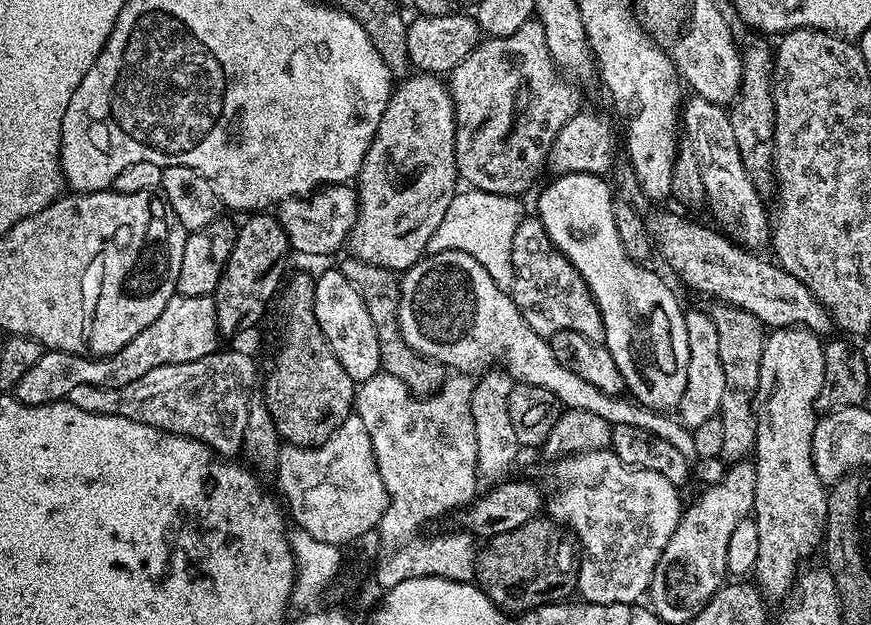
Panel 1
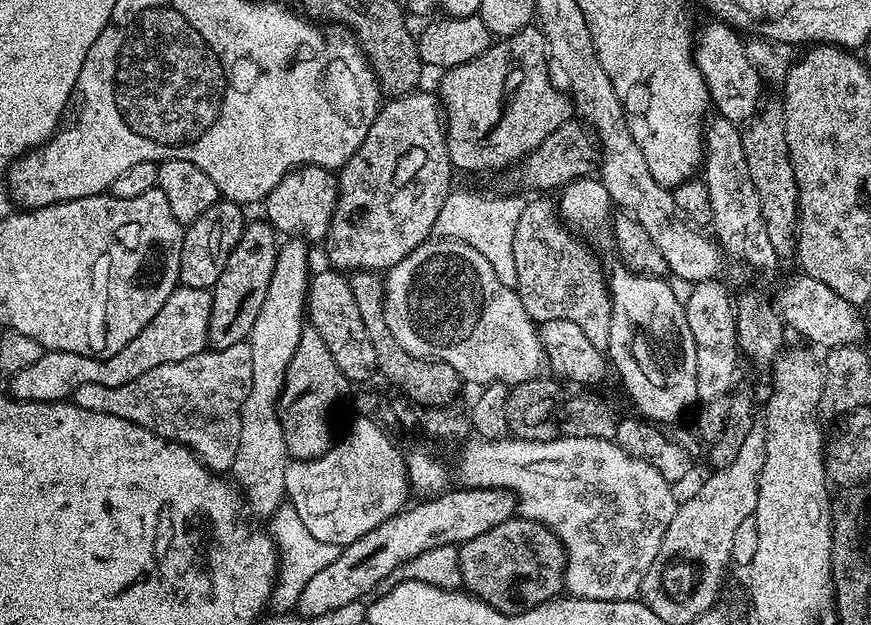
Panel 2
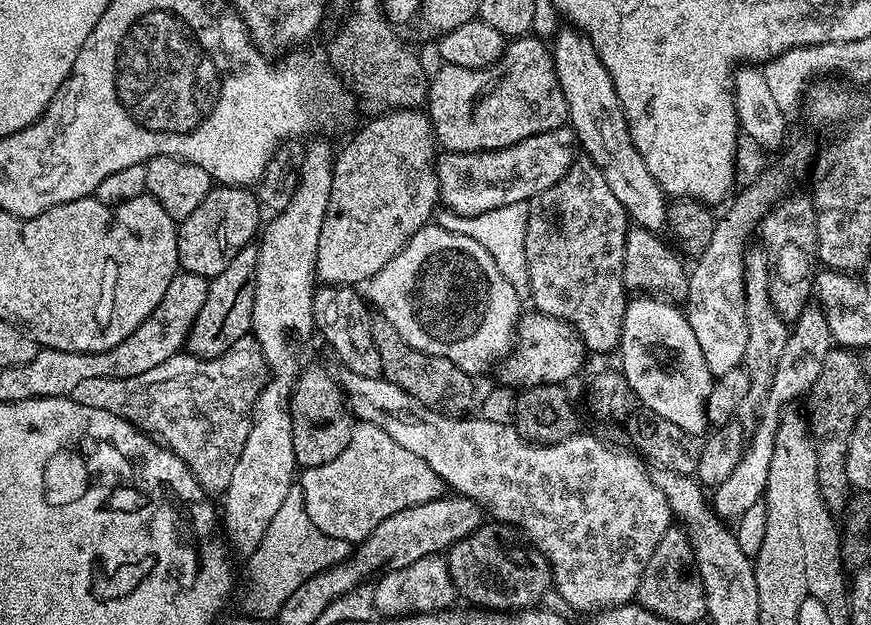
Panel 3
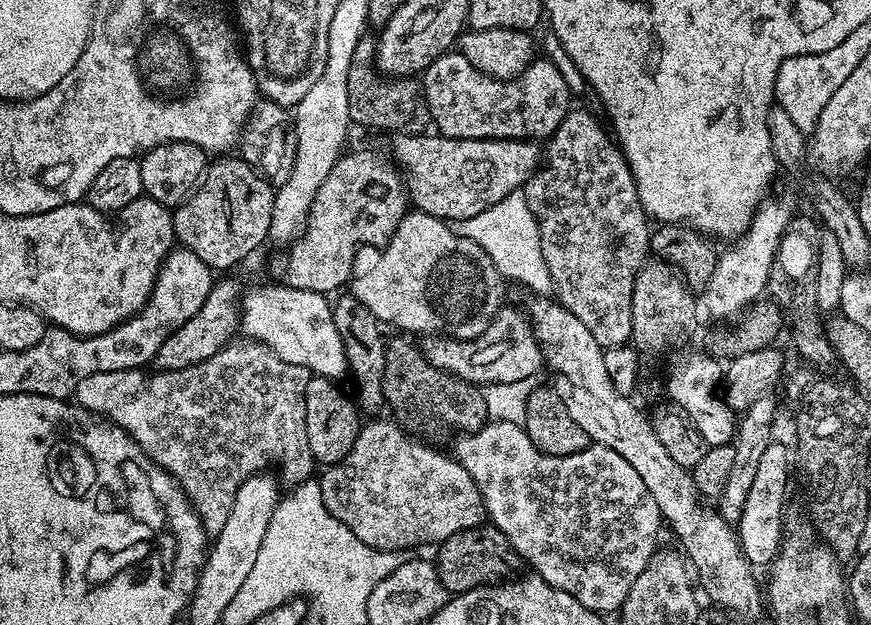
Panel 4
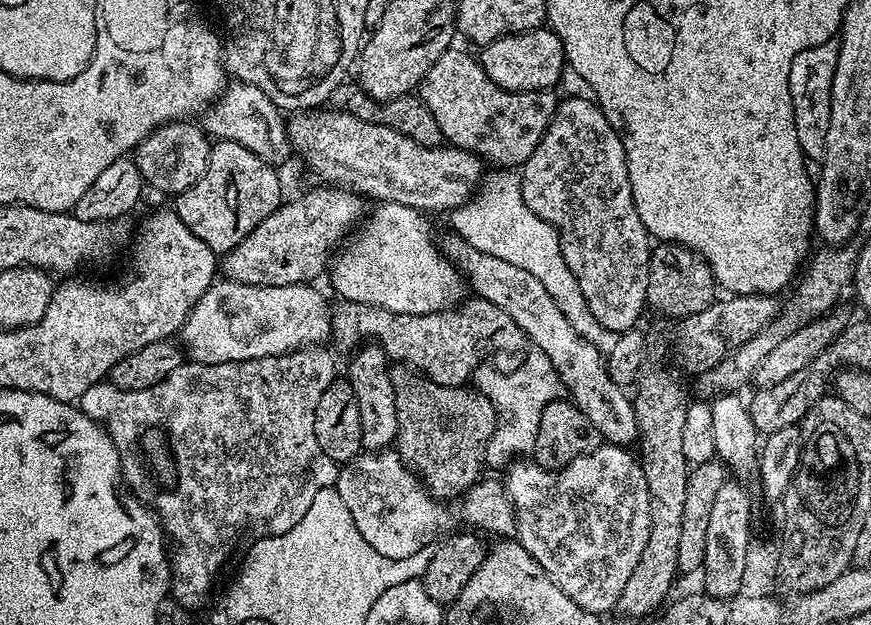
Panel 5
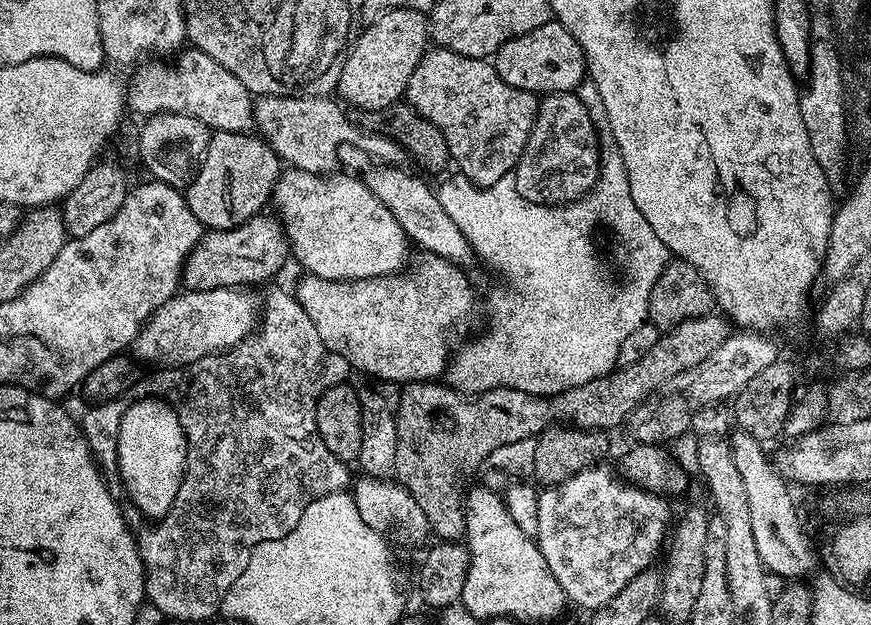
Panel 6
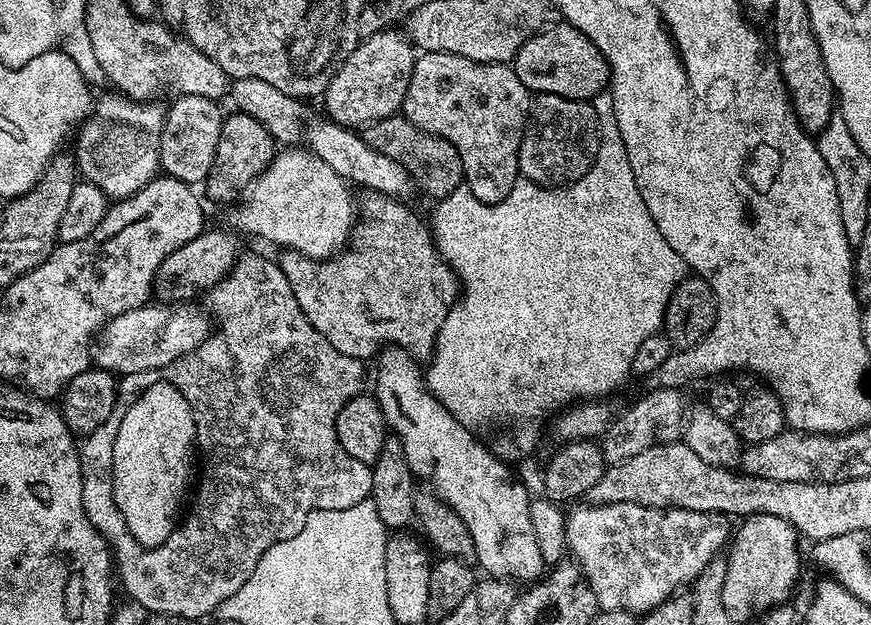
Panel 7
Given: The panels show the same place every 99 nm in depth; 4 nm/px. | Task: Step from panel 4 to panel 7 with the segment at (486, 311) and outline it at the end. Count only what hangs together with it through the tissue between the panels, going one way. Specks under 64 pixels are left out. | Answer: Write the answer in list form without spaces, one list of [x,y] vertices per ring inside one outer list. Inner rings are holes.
[[[288,146],[277,151],[266,170],[249,186],[246,195],[239,202],[233,203],[227,209],[229,229],[237,233],[249,232],[252,236],[261,236],[272,244],[277,244],[277,249],[300,252],[315,260],[329,259],[347,245],[354,225],[358,220],[358,204],[352,200],[353,189],[348,181],[343,180],[322,158],[318,158],[304,146]]]

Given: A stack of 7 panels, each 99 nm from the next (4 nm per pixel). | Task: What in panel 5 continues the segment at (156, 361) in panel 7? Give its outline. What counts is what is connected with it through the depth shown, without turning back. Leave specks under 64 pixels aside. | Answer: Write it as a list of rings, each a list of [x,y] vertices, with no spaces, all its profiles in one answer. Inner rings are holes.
[[[227,278],[217,279],[196,300],[190,310],[188,319],[181,325],[178,340],[186,349],[186,356],[193,364],[211,366],[226,362],[242,362],[243,360],[261,360],[266,356],[280,356],[284,352],[295,352],[305,346],[320,346],[332,334],[332,312],[330,304],[311,283],[282,286],[250,286],[240,284]]]

